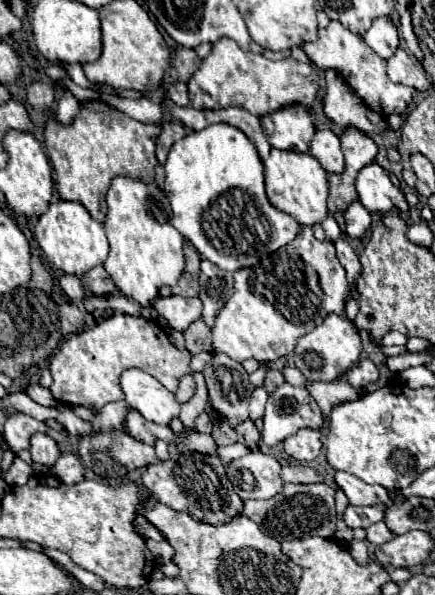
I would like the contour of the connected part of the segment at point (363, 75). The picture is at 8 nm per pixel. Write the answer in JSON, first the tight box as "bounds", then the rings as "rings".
{"bounds":[302,21,416,117],"rings":[[[330,21],[326,29],[320,29],[318,41],[306,43],[302,45],[302,49],[316,67],[334,69],[336,73],[340,73],[342,79],[352,87],[352,91],[364,101],[364,105],[376,113],[382,113],[382,117],[388,117],[392,113],[404,113],[416,93],[416,89],[412,87],[392,83],[386,75],[386,61],[380,59],[358,33],[342,27],[340,21]]]}

